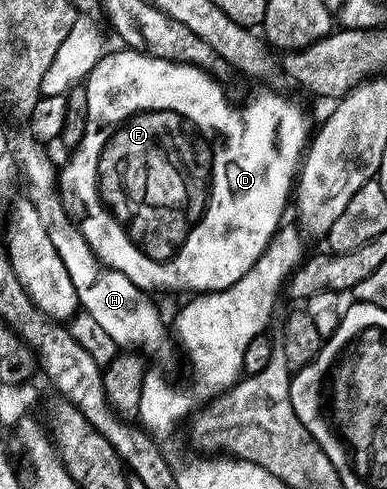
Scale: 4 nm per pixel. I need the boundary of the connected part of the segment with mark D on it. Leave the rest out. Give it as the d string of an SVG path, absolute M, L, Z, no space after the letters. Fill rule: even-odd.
M131 49L119 50L100 58L83 84L89 106L86 109L85 132L81 143L68 155L68 164L59 168L60 200L96 258L104 266L118 273L126 273L134 285L143 287L149 293L225 291L252 268L281 226L284 206L287 203L289 206L294 191L292 177L295 173L297 176L298 166L305 154L304 142L310 139L308 115L294 100L276 91L260 91L253 99L246 100L244 107L235 107L220 88L221 80L200 67L173 63L170 59L156 59ZM136 107L142 107L148 115L156 115L166 127L164 143L158 149L186 149L192 155L194 151L190 151L190 147L194 149L192 143L196 143L196 151L216 153L216 163L212 163L212 197L206 201L198 225L188 235L180 233L180 237L172 239L172 235L176 235L174 227L160 227L160 219L144 219L144 205L136 199L140 191L128 191L128 187L120 183L116 143L102 143L114 123Z

